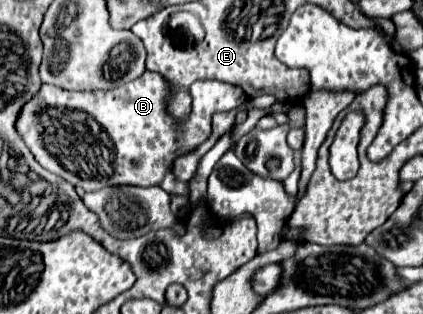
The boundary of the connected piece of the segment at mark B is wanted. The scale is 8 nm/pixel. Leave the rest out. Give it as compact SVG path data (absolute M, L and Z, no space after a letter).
M152 71L110 91L80 93L42 85L36 97L20 109L16 131L44 169L84 191L98 191L112 185L160 185L168 193L188 195L188 185L176 181L172 173L172 161L204 143L212 133L212 115L242 105L246 95L232 83L200 79L190 85L194 105L188 117L190 121L182 127L172 123L166 113L164 99L168 95L170 87L166 81Z

